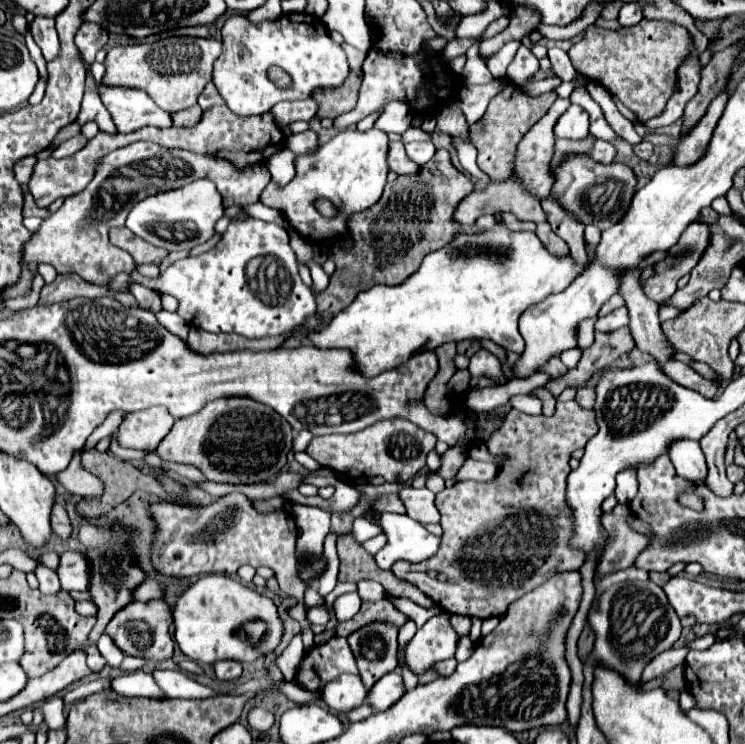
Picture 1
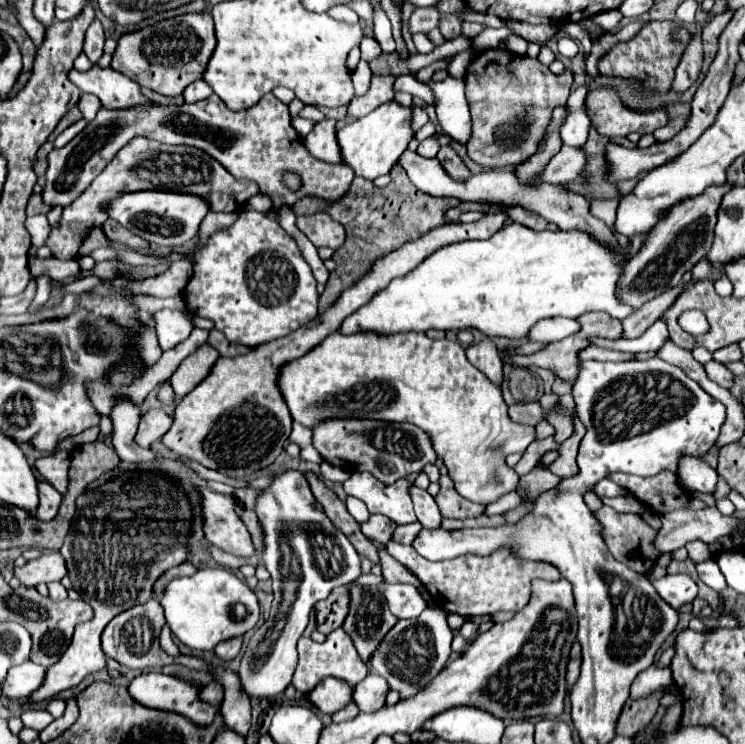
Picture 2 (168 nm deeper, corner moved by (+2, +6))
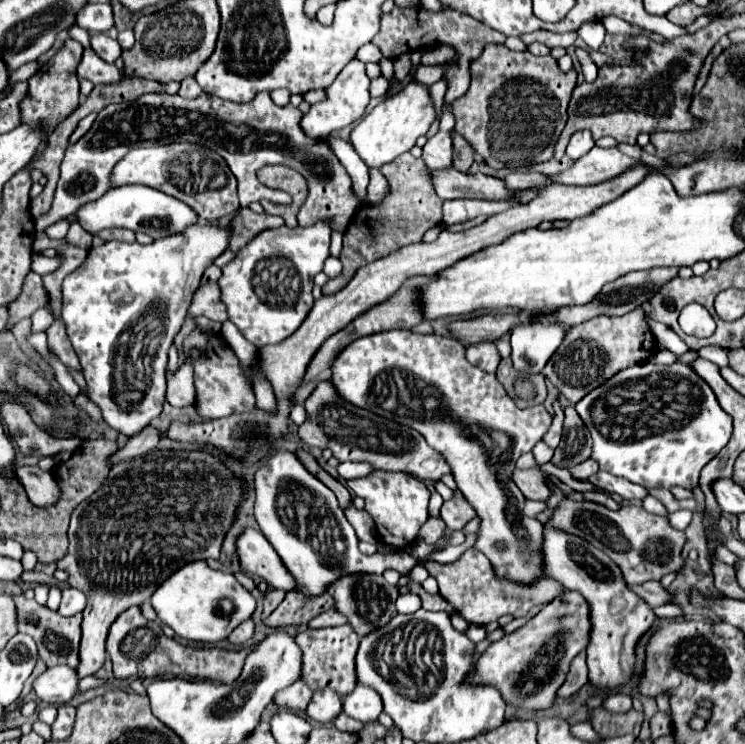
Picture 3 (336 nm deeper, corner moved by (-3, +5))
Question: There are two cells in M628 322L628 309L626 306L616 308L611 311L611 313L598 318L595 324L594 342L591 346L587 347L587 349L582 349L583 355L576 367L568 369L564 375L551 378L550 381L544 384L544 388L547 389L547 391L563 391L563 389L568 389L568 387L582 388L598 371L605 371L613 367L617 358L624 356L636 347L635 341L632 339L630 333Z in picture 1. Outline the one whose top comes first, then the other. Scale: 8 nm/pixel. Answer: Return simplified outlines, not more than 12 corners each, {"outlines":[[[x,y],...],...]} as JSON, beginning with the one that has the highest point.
{"outlines":[[[616,308],[598,318],[596,331],[609,333],[628,327],[628,309]],[[630,328],[594,330],[581,360],[544,388],[582,388],[636,347]]]}

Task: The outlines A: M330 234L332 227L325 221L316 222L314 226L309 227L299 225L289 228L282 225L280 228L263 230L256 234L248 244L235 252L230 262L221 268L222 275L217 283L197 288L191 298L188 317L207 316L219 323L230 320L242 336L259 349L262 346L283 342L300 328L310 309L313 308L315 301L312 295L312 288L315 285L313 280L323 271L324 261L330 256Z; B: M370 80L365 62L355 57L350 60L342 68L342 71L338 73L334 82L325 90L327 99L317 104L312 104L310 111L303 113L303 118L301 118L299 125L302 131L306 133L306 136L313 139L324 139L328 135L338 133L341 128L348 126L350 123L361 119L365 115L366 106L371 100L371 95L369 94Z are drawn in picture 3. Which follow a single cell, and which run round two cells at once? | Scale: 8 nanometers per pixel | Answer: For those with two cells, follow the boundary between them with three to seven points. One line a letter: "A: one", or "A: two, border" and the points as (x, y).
A: two, border (217, 283), (220, 294), (219, 299), (224, 306), (227, 319)
B: one

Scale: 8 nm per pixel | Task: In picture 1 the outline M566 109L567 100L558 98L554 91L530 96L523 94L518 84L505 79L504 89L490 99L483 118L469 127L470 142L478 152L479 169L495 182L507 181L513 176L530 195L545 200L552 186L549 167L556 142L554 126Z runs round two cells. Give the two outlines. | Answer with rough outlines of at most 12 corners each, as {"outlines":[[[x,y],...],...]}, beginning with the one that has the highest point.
{"outlines":[[[505,79],[470,142],[490,180],[512,177],[517,144],[558,95]],[[567,100],[521,138],[511,176],[540,201],[550,196],[554,126]]]}

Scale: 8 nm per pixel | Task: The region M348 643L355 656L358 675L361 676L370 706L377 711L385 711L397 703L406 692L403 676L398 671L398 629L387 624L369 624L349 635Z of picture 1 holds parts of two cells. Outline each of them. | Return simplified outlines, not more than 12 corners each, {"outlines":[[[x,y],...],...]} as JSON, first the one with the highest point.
{"outlines":[[[369,624],[348,643],[367,692],[398,668],[397,628]],[[396,669],[368,691],[374,710],[397,703],[405,692],[403,676]]]}

